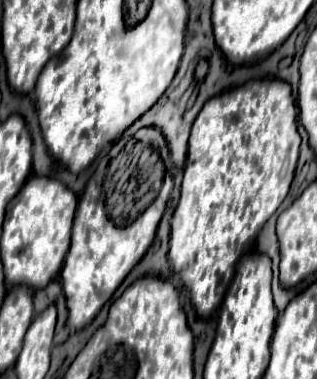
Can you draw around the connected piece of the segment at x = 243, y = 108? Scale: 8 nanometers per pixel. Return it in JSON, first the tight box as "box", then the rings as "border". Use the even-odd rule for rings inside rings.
{"box":[168,79,300,317],"border":[[[280,79],[248,81],[242,87],[226,91],[204,103],[198,113],[188,147],[180,203],[172,215],[168,261],[190,291],[190,299],[200,317],[210,317],[222,303],[234,277],[238,259],[252,247],[264,223],[286,199],[294,167],[298,161],[300,135],[296,125],[296,105],[290,85]]]}

